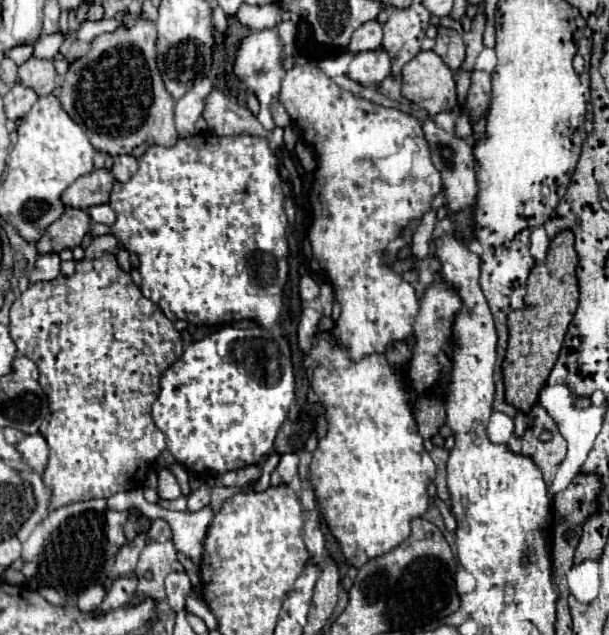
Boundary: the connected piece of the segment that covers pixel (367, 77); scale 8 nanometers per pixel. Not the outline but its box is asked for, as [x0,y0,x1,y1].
[346,49,390,87]

